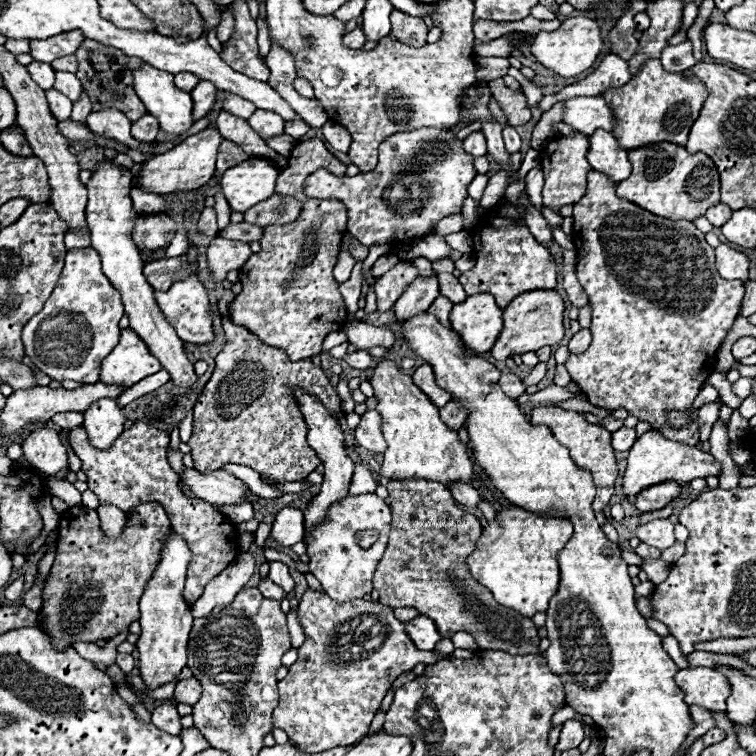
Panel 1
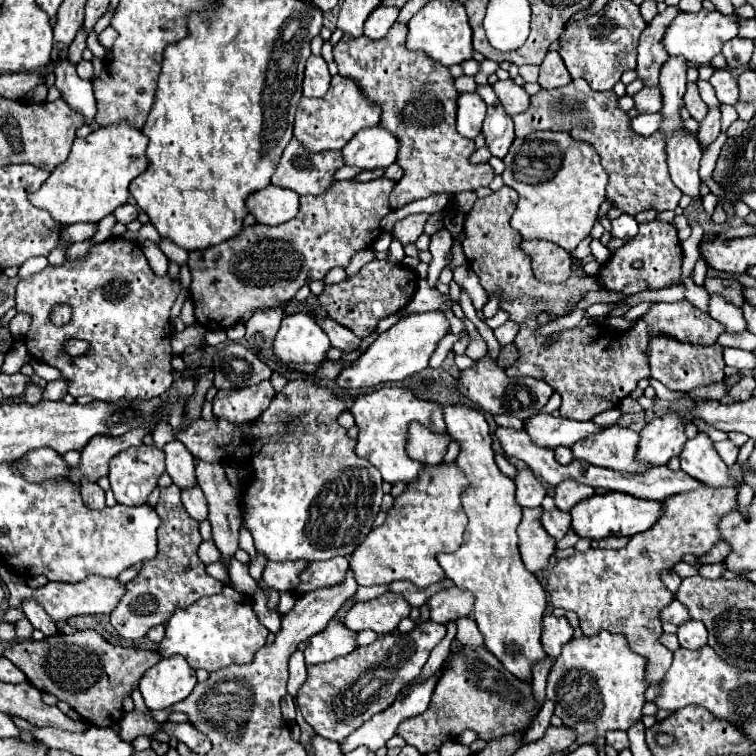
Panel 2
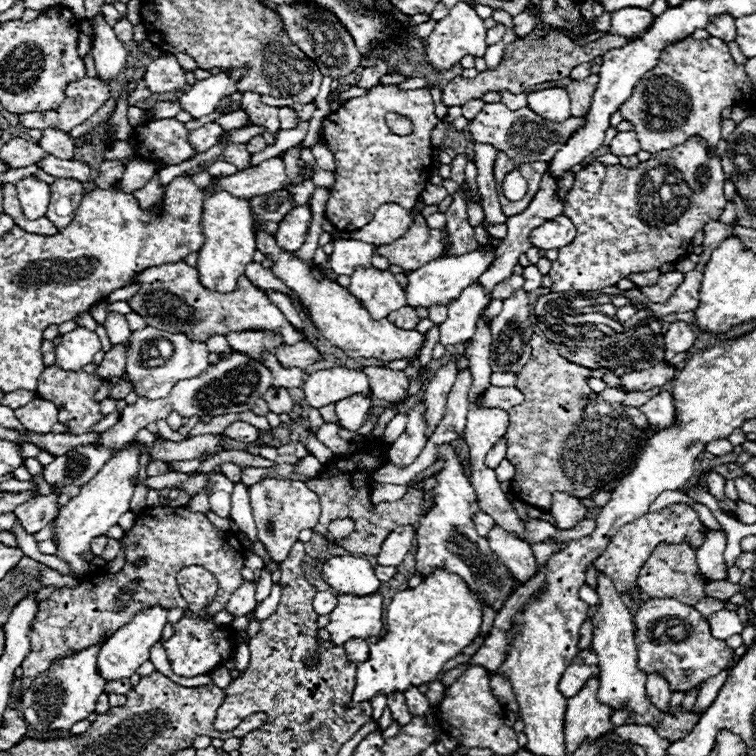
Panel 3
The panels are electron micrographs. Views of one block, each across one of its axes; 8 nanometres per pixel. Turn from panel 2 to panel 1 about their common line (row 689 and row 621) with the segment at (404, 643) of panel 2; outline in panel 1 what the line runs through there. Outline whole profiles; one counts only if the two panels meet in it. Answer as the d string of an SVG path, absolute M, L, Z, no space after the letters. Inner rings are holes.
M306 590L298 616L306 640L298 648L298 660L288 668L288 676L278 682L280 702L272 722L274 728L282 728L290 742L304 752L354 744L368 732L382 698L402 672L412 670L420 662L428 666L452 658L451 654L420 652L408 640L404 622L394 616L390 606L380 602L366 602L362 598L336 602L324 592Z

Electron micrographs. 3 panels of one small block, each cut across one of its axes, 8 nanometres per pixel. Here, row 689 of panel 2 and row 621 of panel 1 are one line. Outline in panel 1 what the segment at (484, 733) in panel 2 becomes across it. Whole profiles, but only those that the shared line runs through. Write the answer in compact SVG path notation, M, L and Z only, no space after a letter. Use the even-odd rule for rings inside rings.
M406 480L388 482L388 496L392 508L392 530L384 556L374 572L374 588L384 596L386 606L416 608L420 614L432 618L444 638L452 638L456 632L468 632L474 636L482 650L504 650L508 654L544 654L538 650L538 630L530 618L504 608L480 582L472 578L466 566L468 554L474 550L476 540L482 536L480 520L456 506L450 490L444 484L428 480Z

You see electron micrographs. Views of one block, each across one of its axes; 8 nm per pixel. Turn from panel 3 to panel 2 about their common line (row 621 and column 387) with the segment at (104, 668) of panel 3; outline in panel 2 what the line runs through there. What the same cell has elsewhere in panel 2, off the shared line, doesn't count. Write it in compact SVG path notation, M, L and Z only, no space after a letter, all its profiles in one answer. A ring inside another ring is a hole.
M374 126L358 132L342 150L344 166L356 166L360 170L388 168L396 160L398 142L382 126Z

